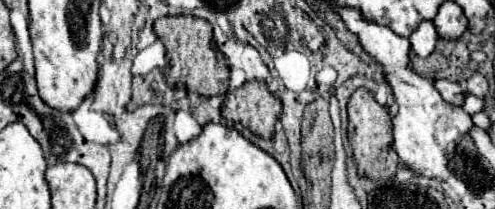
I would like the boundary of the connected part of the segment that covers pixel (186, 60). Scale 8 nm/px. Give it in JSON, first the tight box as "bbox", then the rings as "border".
{"bbox":[154,17,228,97],"border":[[[162,17],[154,23],[154,33],[166,47],[168,71],[166,81],[176,87],[184,87],[190,93],[198,93],[204,97],[226,95],[228,91],[228,67],[214,49],[212,27],[208,21],[198,17]]]}

